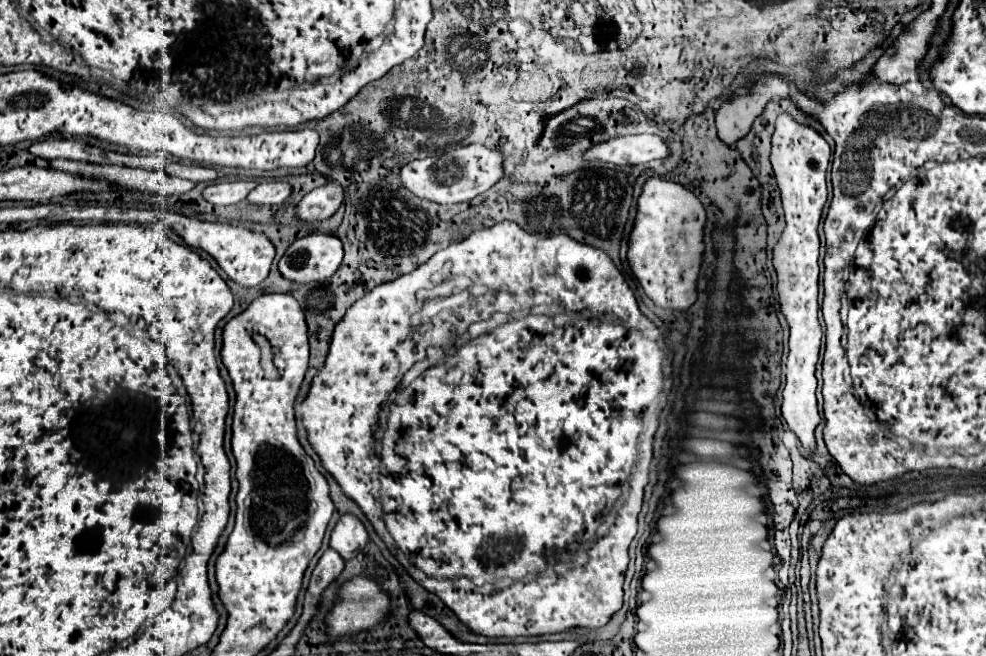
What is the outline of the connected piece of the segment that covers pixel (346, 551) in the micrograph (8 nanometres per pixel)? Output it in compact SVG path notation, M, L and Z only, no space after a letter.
M343 514L331 532L331 548L339 550L343 560L353 558L367 542L367 528L353 514Z

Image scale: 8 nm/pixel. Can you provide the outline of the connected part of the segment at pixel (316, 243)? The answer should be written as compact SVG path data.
M309 234L295 240L279 260L283 278L299 284L327 280L343 260L343 244L331 234Z

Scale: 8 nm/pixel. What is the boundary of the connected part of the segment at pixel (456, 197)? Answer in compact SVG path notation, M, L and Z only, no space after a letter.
M461 146L441 156L427 156L421 160L411 160L399 170L399 182L407 188L413 196L431 200L437 204L455 204L471 200L485 190L489 190L499 178L503 176L501 168L501 154L497 150L489 150L485 146Z

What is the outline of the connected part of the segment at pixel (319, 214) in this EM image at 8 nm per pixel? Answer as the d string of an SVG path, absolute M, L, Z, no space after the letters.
M327 182L311 190L303 200L295 206L297 220L303 222L323 222L331 218L343 202L343 188L337 182Z

